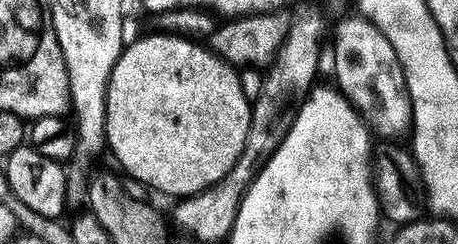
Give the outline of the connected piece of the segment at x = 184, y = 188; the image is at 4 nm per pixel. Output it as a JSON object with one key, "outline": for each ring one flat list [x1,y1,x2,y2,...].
{"outline":[[168,32,156,33,151,35,150,38,141,38,138,42,131,43,132,41,130,41,121,51,119,60,109,77,109,87,105,97,105,140,108,149,110,151,113,149,113,154,117,157,118,164,126,170,126,175,130,179,142,182,150,191,155,192,155,190,158,190,159,193,170,194,173,198,188,200,201,194,204,190,212,188,216,182,223,180,231,172,231,168,235,168,235,164,247,144,249,121,253,115,251,99,243,96,240,73,230,63,226,62,220,54,213,53,212,50,202,45,200,41,191,38]]}

